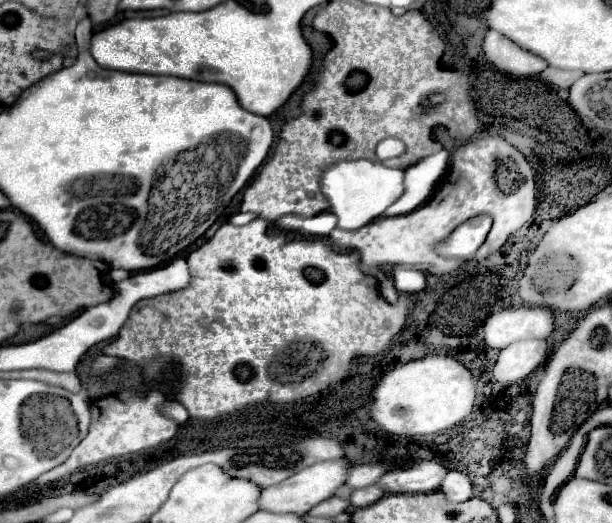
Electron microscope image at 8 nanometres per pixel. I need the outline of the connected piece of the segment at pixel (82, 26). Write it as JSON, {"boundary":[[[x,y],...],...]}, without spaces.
{"boundary":[[[86,16],[84,20],[78,22],[76,26],[76,42],[82,46],[82,48],[88,48],[88,38],[92,36],[92,22],[90,18]]]}

